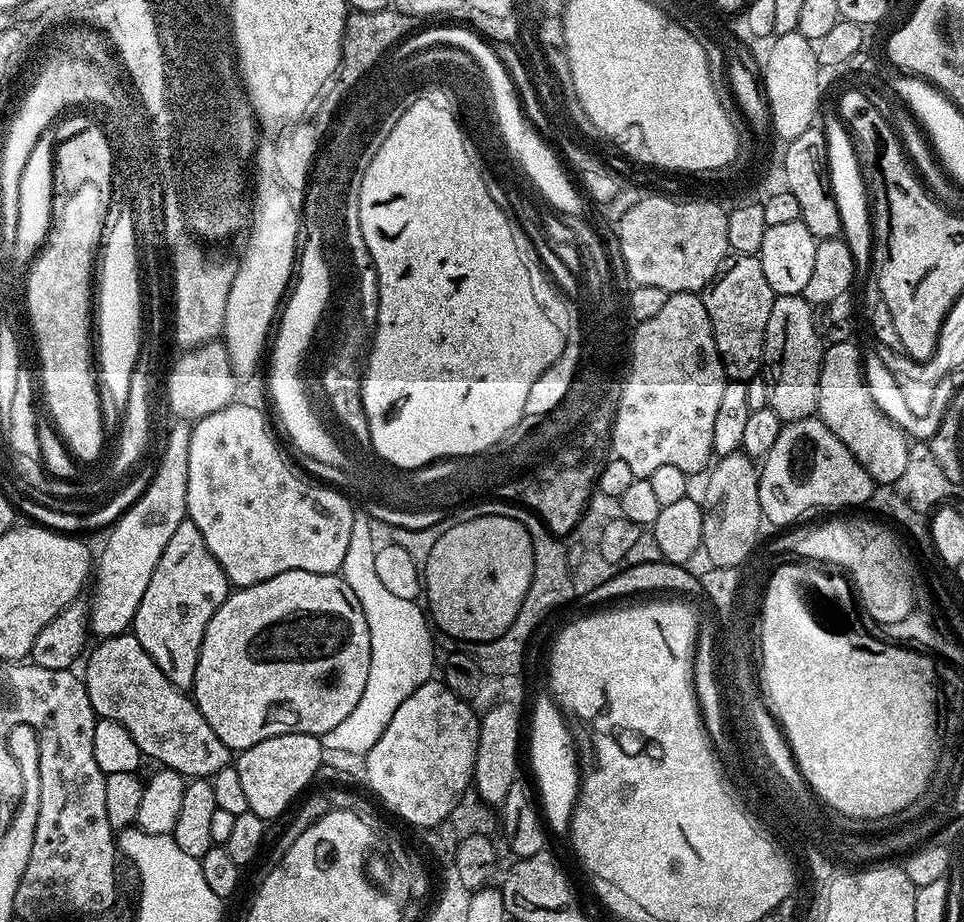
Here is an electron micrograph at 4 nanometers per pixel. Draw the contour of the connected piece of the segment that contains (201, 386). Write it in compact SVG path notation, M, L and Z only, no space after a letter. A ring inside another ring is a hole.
M211 339L209 342L200 344L194 348L181 351L181 356L172 364L172 369L168 372L168 385L164 392L168 395L168 408L176 416L181 416L181 421L195 422L201 420L203 416L214 414L214 410L222 410L227 404L233 403L237 399L236 383L238 377L232 370L232 363L228 357L223 343L219 339Z

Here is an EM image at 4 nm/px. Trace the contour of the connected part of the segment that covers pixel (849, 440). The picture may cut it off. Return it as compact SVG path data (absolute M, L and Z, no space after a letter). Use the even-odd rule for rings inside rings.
M852 340L828 344L818 378L819 419L854 454L873 481L880 486L895 485L908 461L909 437L876 405L864 379L862 351Z

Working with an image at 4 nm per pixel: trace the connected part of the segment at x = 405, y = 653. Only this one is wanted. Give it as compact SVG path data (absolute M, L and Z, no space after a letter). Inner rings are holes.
M357 514L354 526L350 526L350 542L346 542L346 558L342 558L339 575L344 577L346 586L354 590L354 598L358 598L358 606L362 606L362 614L366 614L366 626L370 630L370 678L366 678L366 690L362 690L362 698L358 698L358 706L322 737L325 748L330 750L346 750L347 753L365 755L382 738L382 730L390 726L390 718L394 718L394 710L418 690L418 686L429 683L432 676L432 632L429 617L425 609L419 608L416 600L397 598L391 590L378 578L374 571L374 554L376 549L369 539L369 517Z

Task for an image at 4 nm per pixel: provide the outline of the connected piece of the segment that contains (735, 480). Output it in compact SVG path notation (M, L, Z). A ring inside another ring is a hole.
M742 450L726 454L711 465L707 476L708 481L704 484L704 496L702 495L702 547L710 554L713 568L740 568L755 550L756 539L760 536L760 524L765 523L758 498L760 470L757 461Z

